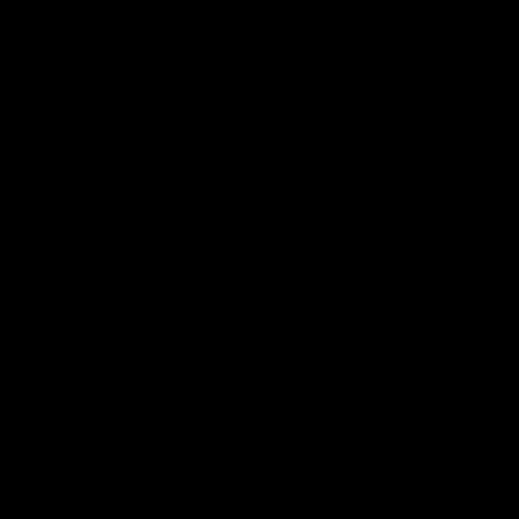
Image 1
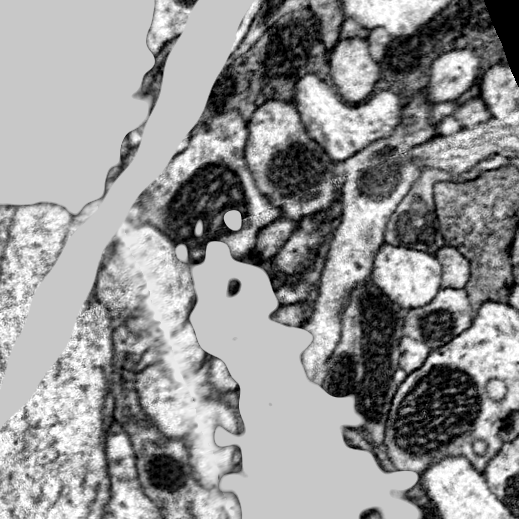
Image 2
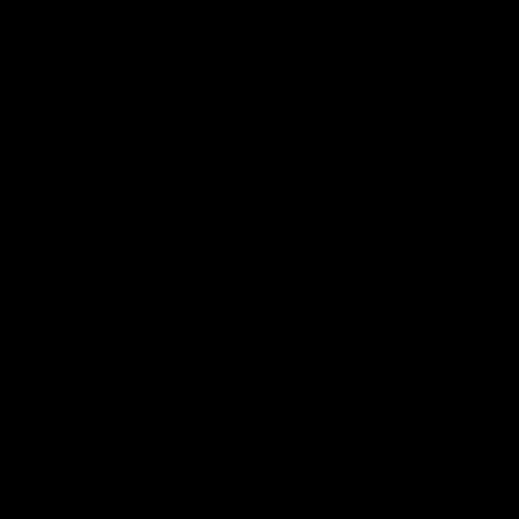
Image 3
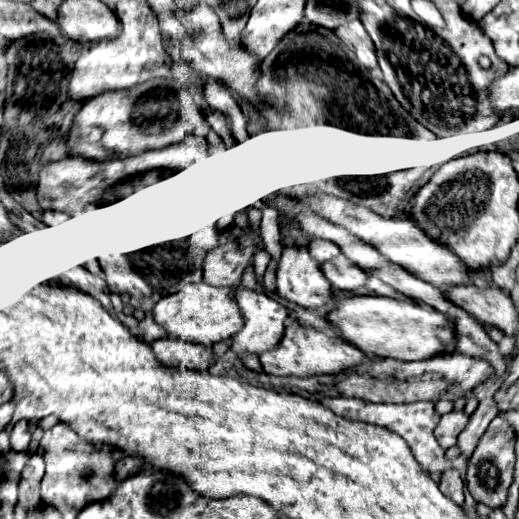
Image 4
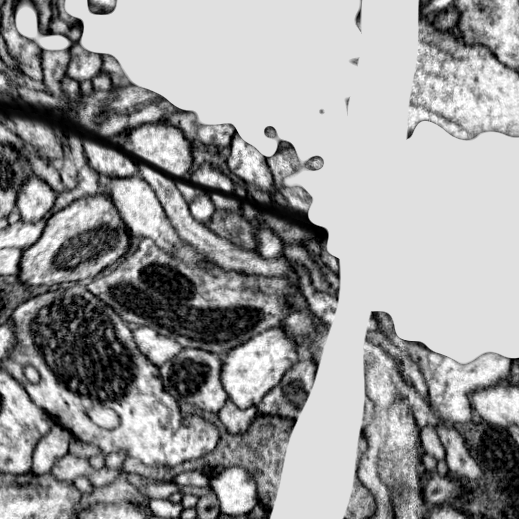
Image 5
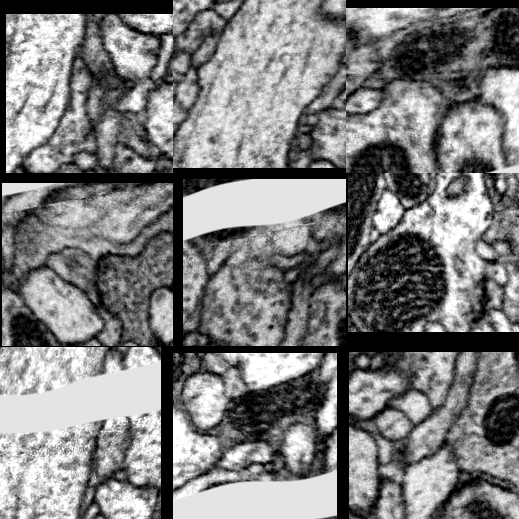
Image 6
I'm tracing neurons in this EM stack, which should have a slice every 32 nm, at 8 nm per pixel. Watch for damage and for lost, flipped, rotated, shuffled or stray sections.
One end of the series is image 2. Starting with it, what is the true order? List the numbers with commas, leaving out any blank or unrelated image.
2, 4, 5, 6

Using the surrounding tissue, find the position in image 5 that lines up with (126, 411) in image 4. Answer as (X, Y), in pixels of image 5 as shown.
(450, 80)

